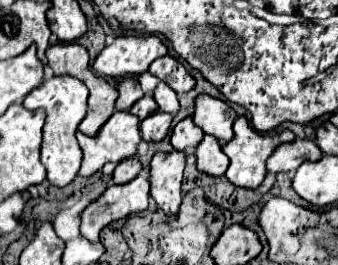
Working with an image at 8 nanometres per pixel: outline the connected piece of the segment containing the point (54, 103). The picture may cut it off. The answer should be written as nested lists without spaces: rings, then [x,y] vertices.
[[[69,75],[49,77],[41,87],[33,89],[25,99],[23,107],[27,109],[45,109],[45,127],[43,127],[43,145],[41,145],[41,163],[47,169],[47,181],[55,187],[69,185],[81,165],[81,149],[75,139],[77,125],[87,113],[87,87]]]

